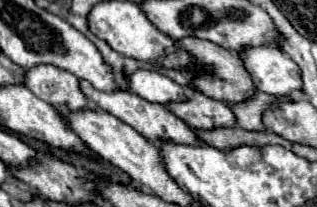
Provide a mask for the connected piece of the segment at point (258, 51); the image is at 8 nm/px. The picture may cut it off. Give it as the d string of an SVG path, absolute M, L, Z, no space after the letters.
M247 46L241 52L241 60L257 90L273 94L273 96L291 96L295 90L301 90L299 68L277 46Z

